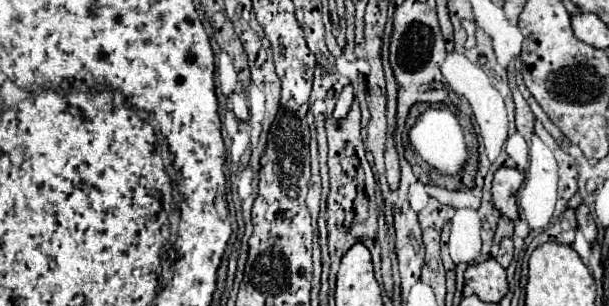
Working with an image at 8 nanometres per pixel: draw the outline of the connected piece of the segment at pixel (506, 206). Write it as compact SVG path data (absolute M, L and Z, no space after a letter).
M501 167L493 179L493 205L511 221L519 219L515 193L519 191L525 175L519 169Z

